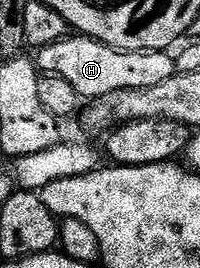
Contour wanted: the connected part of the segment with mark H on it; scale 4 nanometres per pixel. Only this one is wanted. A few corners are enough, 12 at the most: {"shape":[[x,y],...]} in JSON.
{"shape":[[70,36],[36,51],[41,74],[82,100],[155,88],[177,73],[164,50]]}

